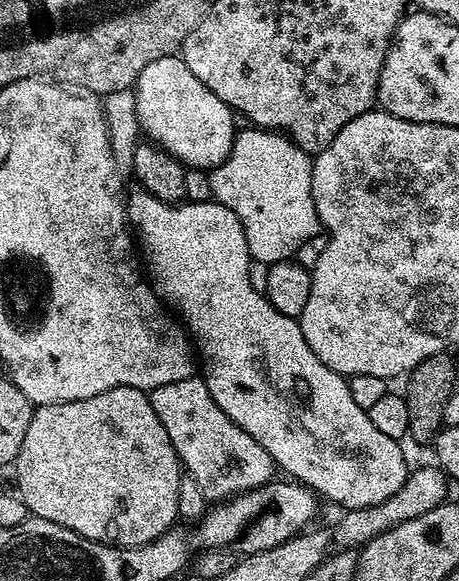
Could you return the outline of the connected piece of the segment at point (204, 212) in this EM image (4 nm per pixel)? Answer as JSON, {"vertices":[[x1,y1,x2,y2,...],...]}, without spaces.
{"vertices":[[134,187,129,190,126,215,129,218,129,224,136,230,136,237,140,242,141,256,144,261,144,256,146,256,146,261,150,264,148,277,153,284,155,293,162,298,171,310,178,309,179,314,177,313,177,316,179,318,186,317,187,322,185,321,185,324,188,326,189,336,192,338,193,344,196,346,197,356,200,358,201,376,206,382,208,391,212,391,212,397,216,399,220,409,241,429,248,431,248,435,252,435,252,439,256,439,256,443,260,443,260,447,264,447,264,451,268,451,268,455,273,459,275,466,281,472,283,469,286,472,283,474,287,478,293,479,297,484,305,485,319,498,327,497,328,500,343,505,341,508,346,511,359,509,360,507,372,507,376,503,384,503,386,499,392,499,392,495,396,495,396,491,400,491,400,487,406,482,408,464,406,465,406,457,402,454,401,448,403,446,397,441,388,439,388,435,381,433,373,425,367,410,356,407,356,402,352,399,349,380,343,377,342,374,332,371,332,367,320,363,320,359,314,354,312,347,308,347,308,339,304,339,301,324,295,318,276,311,276,307,272,307,272,303,266,298,265,292,252,287,252,279,250,278,252,258,248,251,248,243,245,241,245,231,242,229,238,216,228,207,219,205,213,199,165,205,160,199,156,199,150,194,147,189,141,187]]}

